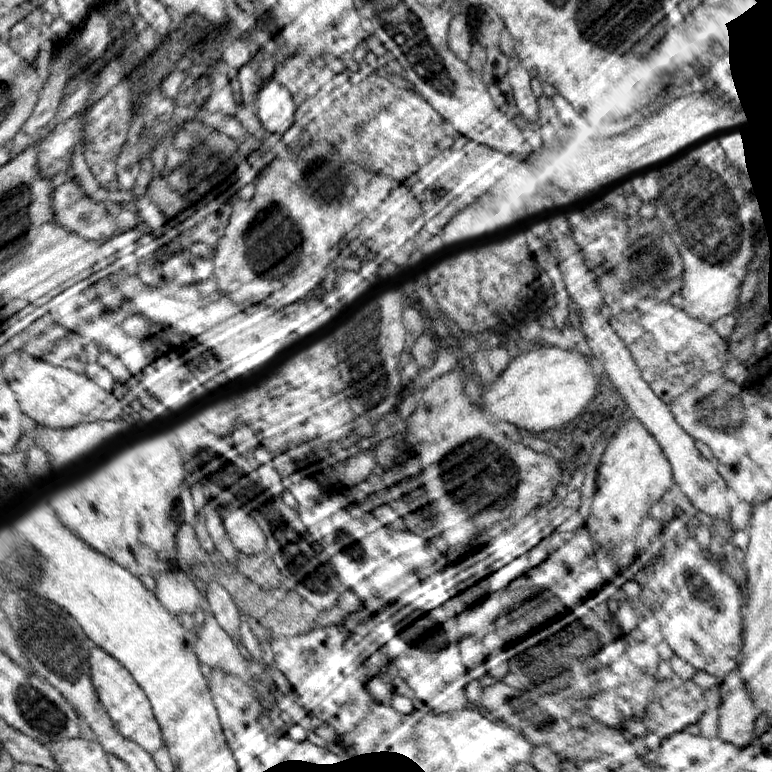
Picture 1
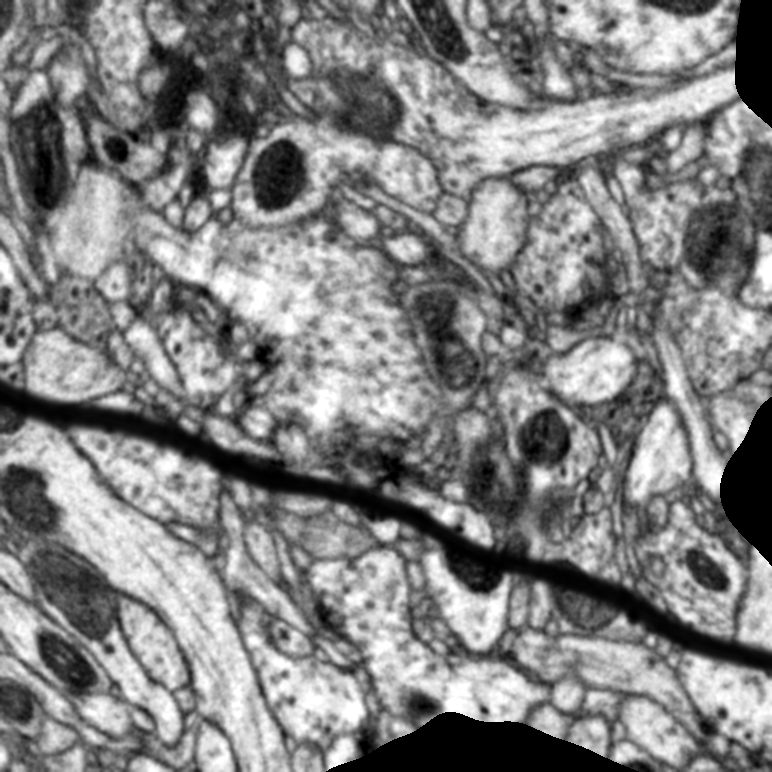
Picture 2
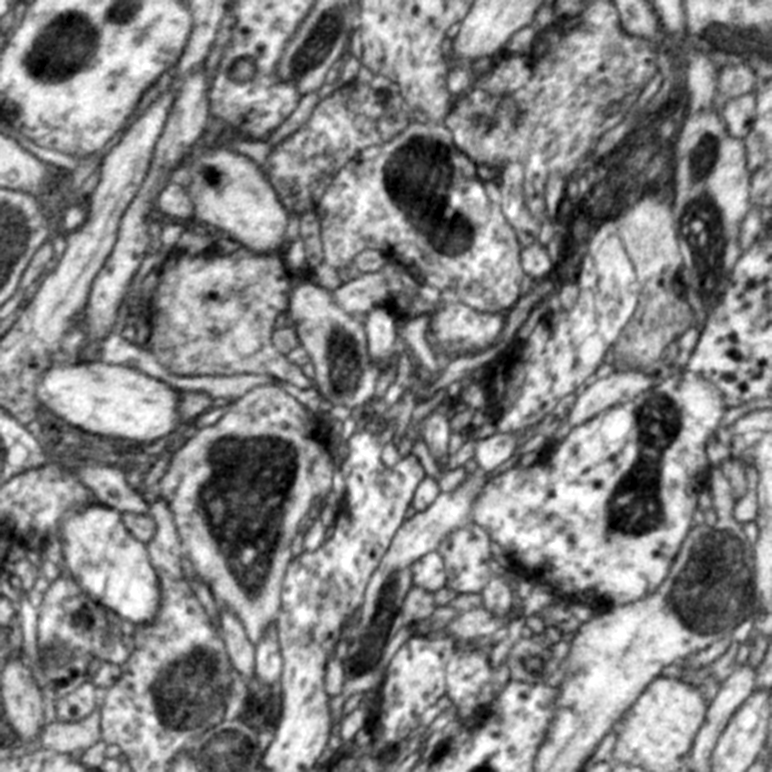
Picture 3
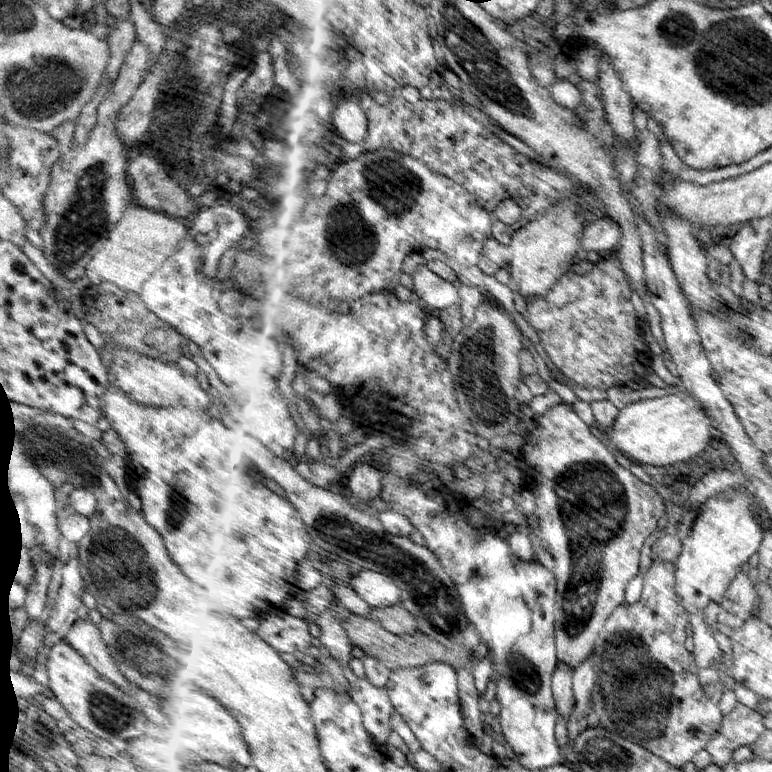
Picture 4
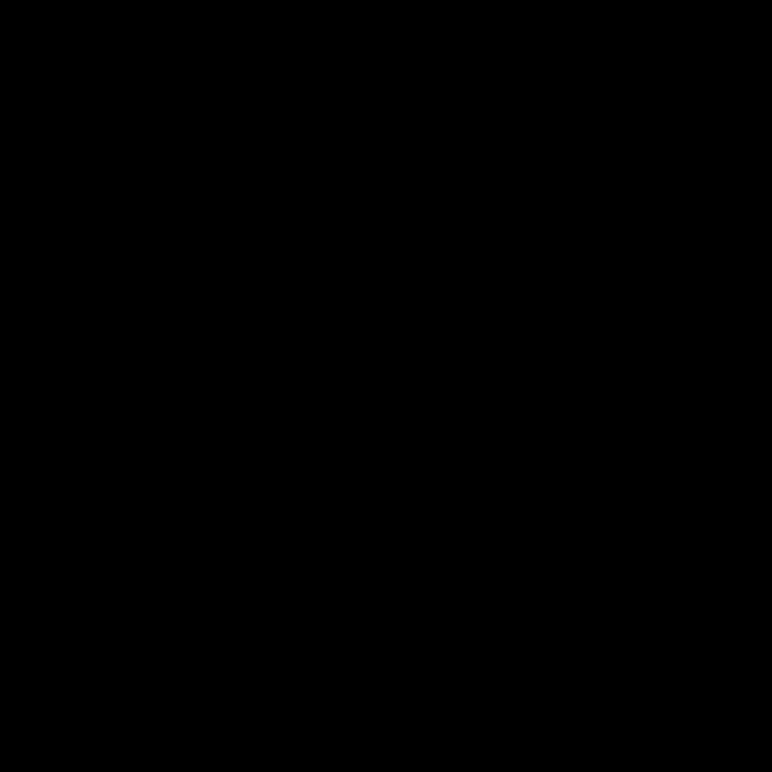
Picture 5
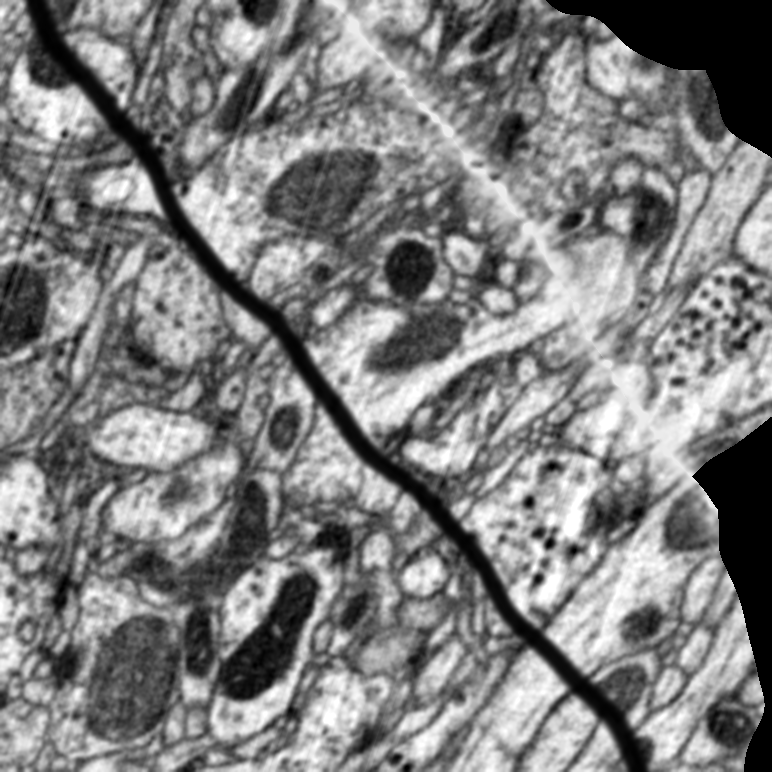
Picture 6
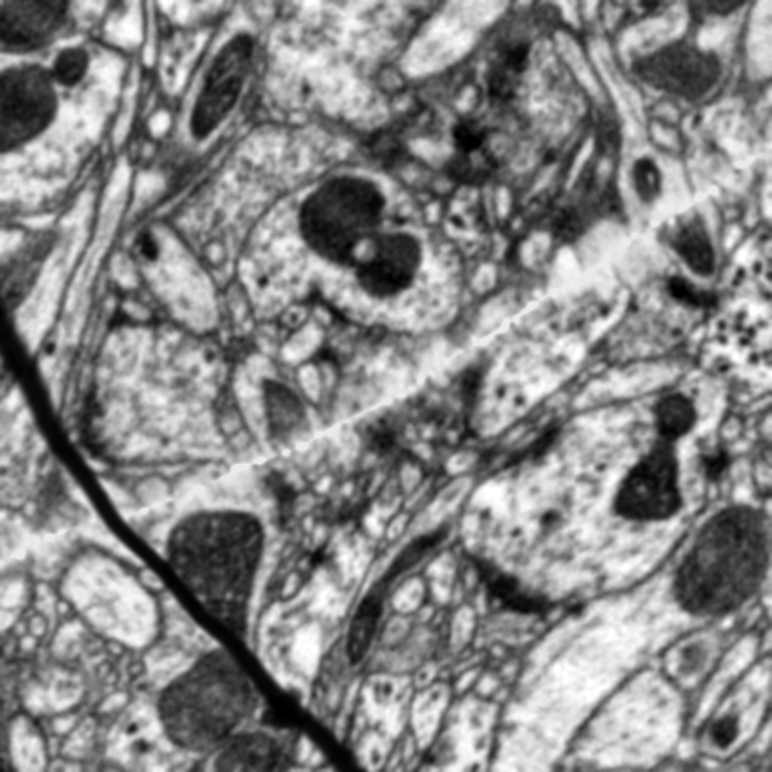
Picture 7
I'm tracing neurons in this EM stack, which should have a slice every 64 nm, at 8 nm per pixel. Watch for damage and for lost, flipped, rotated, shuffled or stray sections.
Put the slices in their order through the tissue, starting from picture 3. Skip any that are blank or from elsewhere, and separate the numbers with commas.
3, 7, 4, 1, 2, 6

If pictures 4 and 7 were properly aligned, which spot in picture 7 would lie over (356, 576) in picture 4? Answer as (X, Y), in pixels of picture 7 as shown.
(429, 577)

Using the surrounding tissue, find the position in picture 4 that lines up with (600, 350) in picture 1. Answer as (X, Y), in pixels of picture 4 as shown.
(705, 409)

